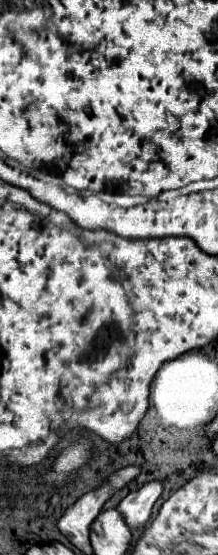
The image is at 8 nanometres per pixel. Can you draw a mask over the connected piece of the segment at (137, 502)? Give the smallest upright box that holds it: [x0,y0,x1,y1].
[119,480,163,528]

